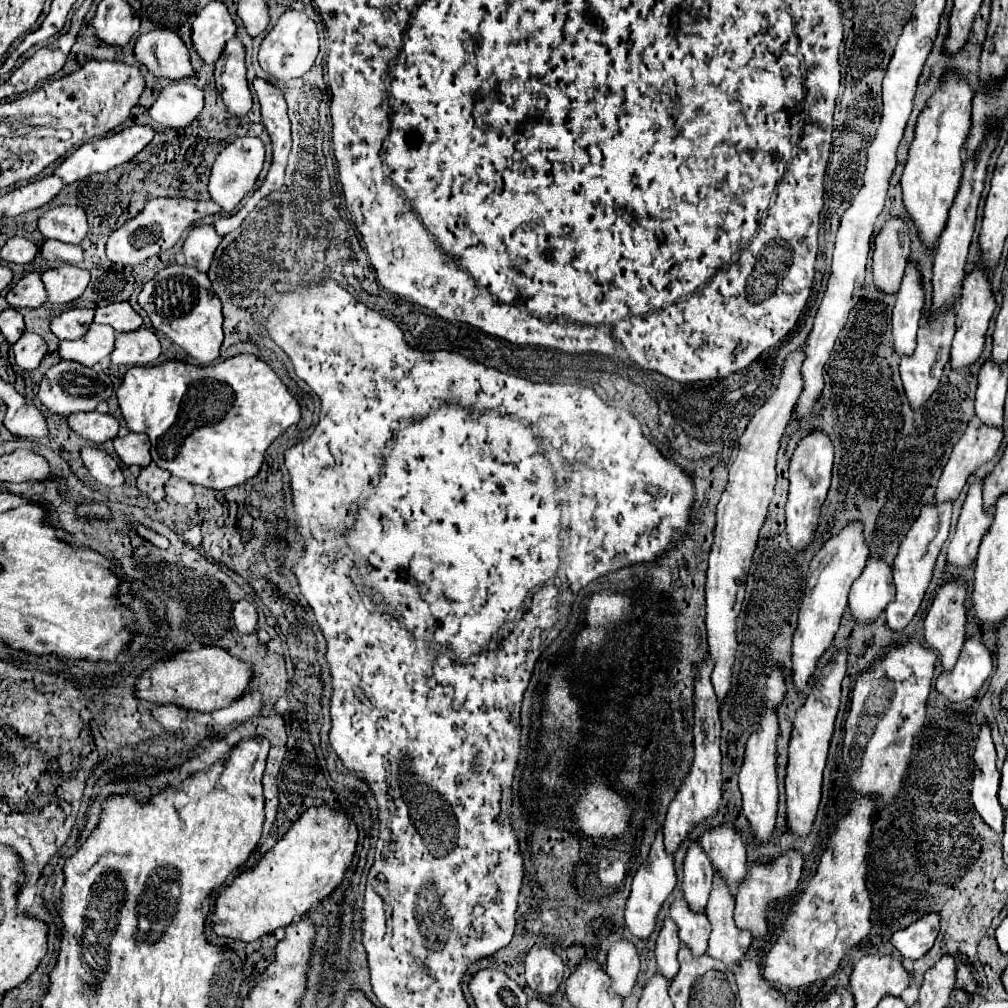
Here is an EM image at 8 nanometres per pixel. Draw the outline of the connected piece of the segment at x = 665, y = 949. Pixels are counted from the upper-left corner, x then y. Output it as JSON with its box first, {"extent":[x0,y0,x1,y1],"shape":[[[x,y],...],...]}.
{"extent":[655,917,681,981],"shape":[[[665,917],[663,927],[655,941],[655,957],[657,957],[659,971],[669,981],[677,975],[677,969],[679,969],[679,961],[677,961],[679,945],[681,945],[681,941],[677,937],[677,925],[671,921],[671,917]]]}

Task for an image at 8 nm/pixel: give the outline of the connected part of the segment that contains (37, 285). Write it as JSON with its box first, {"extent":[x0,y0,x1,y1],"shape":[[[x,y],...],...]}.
{"extent":[7,273,47,309],"shape":[[[27,273],[7,293],[7,303],[15,309],[25,309],[25,307],[33,309],[43,305],[45,301],[47,301],[47,293],[39,273]]]}

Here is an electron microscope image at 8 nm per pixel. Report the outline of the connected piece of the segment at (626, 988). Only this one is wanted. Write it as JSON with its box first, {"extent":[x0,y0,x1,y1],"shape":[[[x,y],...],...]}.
{"extent":[605,939,639,997],"shape":[[[621,939],[613,943],[607,951],[607,963],[605,963],[607,975],[613,979],[611,991],[619,997],[627,997],[637,981],[639,973],[639,953],[635,945],[627,939]]]}

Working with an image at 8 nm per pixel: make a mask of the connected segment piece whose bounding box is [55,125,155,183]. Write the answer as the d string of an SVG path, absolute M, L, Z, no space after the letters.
M133 125L133 127L127 127L111 137L89 141L89 143L81 145L79 149L75 149L71 155L67 155L63 159L63 163L57 165L55 175L59 175L65 183L73 183L73 181L79 181L79 179L93 175L93 173L107 173L109 169L131 161L143 147L147 147L151 143L153 135L155 135L155 129L151 125Z

